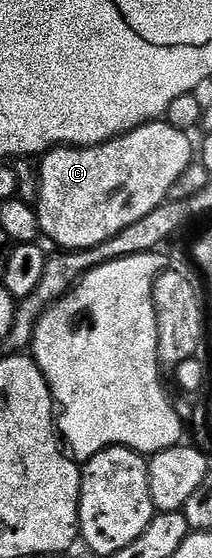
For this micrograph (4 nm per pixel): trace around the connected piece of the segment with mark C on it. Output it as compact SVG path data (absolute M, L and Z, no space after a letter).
M153 121L98 147L58 147L47 152L39 160L40 196L34 206L43 238L57 243L57 248L81 251L102 245L102 241L110 241L122 229L130 229L134 221L142 221L146 213L166 202L174 189L174 181L194 161L194 143L192 147L188 138L189 132L171 127L167 121Z

